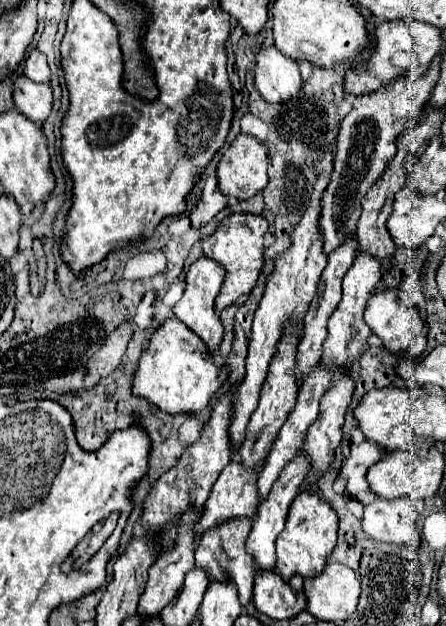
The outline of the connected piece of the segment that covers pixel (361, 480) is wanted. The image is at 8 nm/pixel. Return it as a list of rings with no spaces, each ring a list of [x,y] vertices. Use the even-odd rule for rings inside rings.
[[[364,441],[356,447],[350,449],[350,457],[344,461],[340,475],[344,475],[348,479],[346,491],[356,495],[360,491],[368,491],[368,481],[366,481],[366,473],[370,469],[370,465],[374,465],[376,461],[380,461],[382,451],[378,447],[374,447],[374,443]]]

